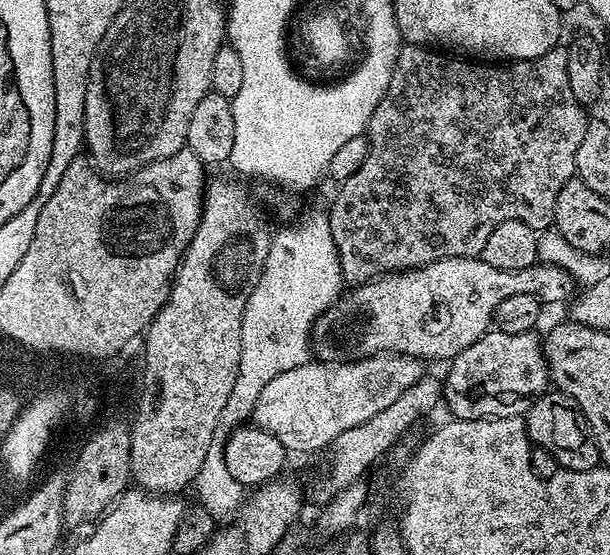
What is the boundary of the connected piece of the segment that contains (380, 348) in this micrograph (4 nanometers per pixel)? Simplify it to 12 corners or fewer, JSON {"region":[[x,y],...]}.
{"region":[[447,258],[345,289],[322,362],[458,356],[509,296],[567,303],[549,262]]}

